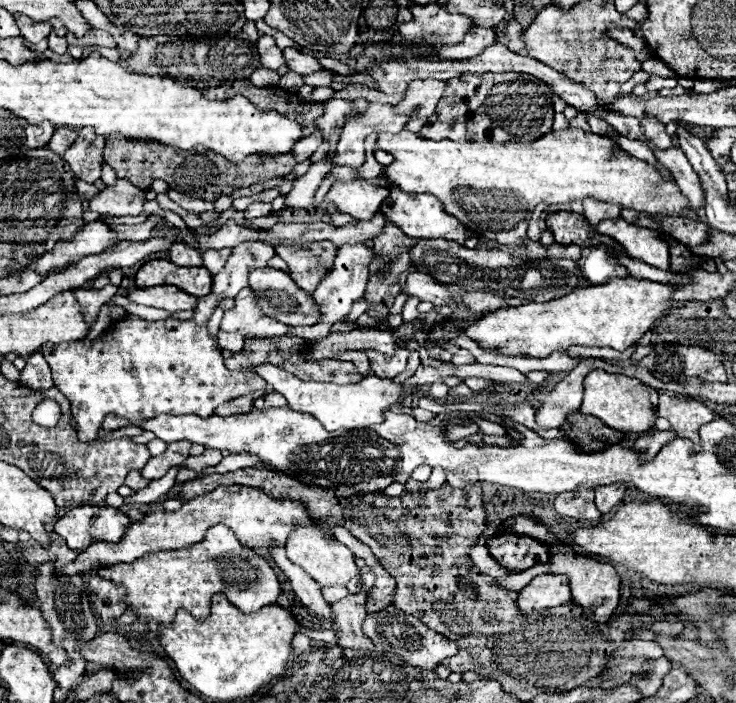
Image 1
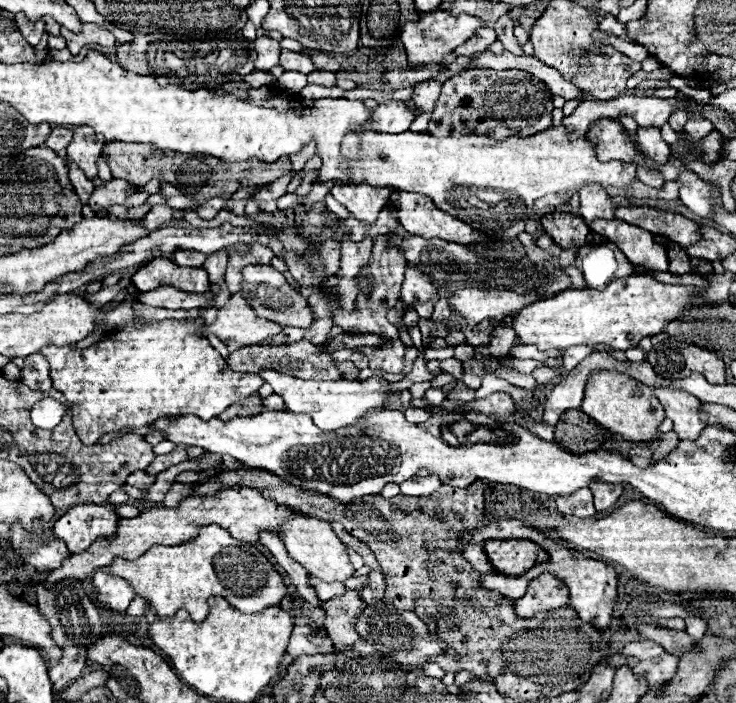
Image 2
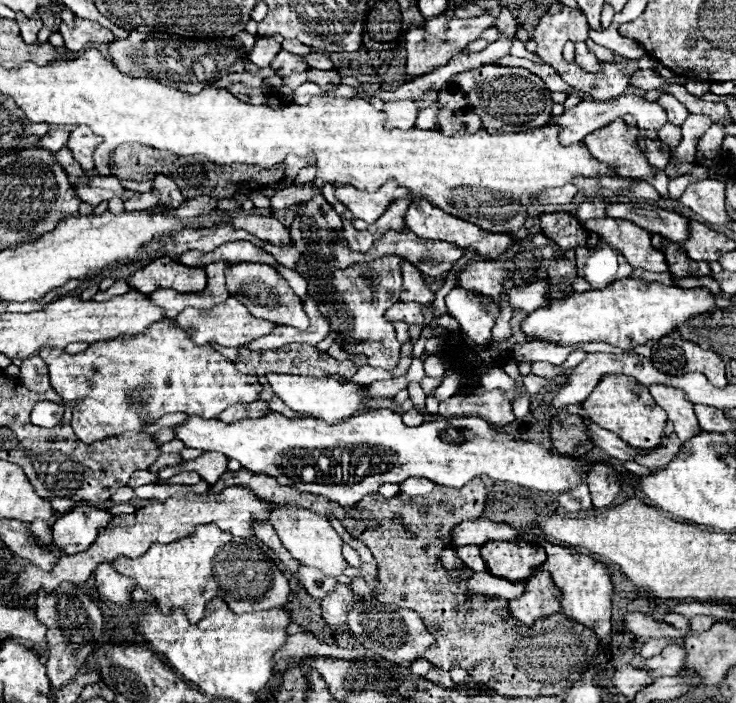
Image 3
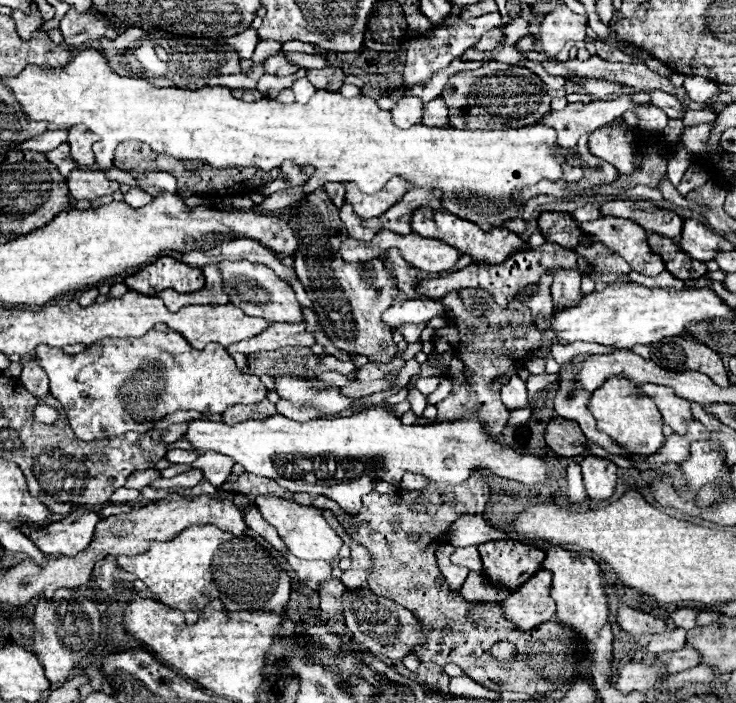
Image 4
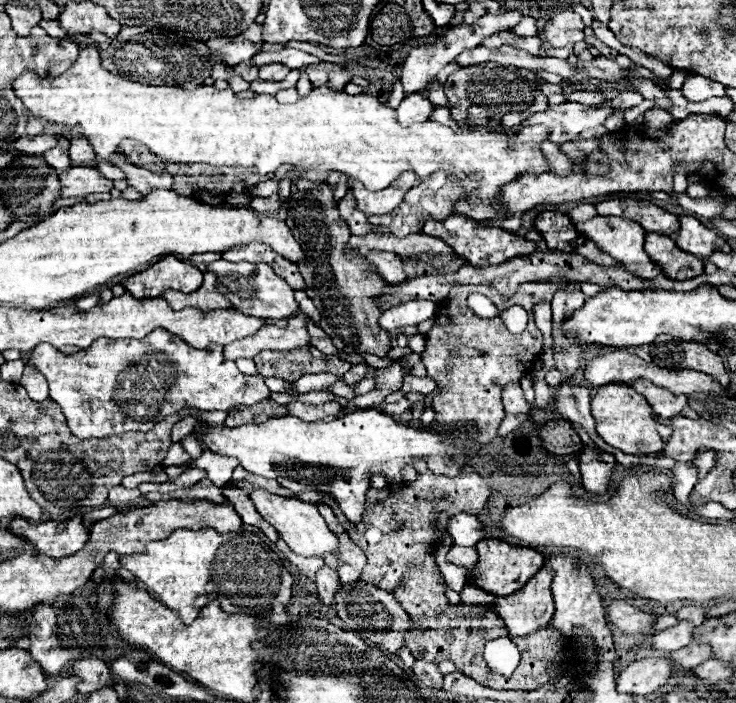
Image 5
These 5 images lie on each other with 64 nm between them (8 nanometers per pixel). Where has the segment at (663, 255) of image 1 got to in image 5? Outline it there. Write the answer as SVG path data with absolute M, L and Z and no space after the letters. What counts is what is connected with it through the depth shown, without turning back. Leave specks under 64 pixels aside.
M596 216L588 222L578 222L576 230L586 234L590 240L596 242L596 246L600 250L604 250L612 258L620 260L628 272L634 272L640 278L654 278L662 272L660 266L646 254L646 250L644 250L646 230L642 226L636 226L636 222L624 222L624 218L600 218L600 216Z

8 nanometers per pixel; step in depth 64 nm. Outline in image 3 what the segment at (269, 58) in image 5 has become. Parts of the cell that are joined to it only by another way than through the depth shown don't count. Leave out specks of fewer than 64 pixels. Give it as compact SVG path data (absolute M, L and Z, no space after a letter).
M312 52L312 54L306 54L304 56L304 60L308 62L308 66L310 68L316 68L316 70L334 70L336 66L332 64L332 60L330 58L326 58L324 54L320 54L320 52Z

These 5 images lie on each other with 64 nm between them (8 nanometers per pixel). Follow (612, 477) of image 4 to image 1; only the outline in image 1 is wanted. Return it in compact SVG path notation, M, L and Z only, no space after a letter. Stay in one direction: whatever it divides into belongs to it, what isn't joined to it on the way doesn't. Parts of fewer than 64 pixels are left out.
M618 482L616 486L598 486L598 488L594 488L594 492L596 492L596 508L602 514L606 514L624 498L626 486L622 482Z

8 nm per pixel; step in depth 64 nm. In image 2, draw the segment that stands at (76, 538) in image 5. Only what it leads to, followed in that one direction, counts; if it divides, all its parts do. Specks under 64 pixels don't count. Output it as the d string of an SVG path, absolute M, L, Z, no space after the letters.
M80 504L70 508L56 524L56 538L64 540L72 554L84 552L98 538L112 538L122 518L112 506Z

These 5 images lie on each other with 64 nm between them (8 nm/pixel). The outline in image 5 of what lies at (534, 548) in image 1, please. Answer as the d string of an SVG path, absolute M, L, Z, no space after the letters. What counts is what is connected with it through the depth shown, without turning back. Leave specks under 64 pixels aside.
M484 540L476 544L476 550L480 554L478 564L472 568L472 582L496 596L508 596L516 590L520 590L544 564L544 556L532 548L514 546L500 540Z

